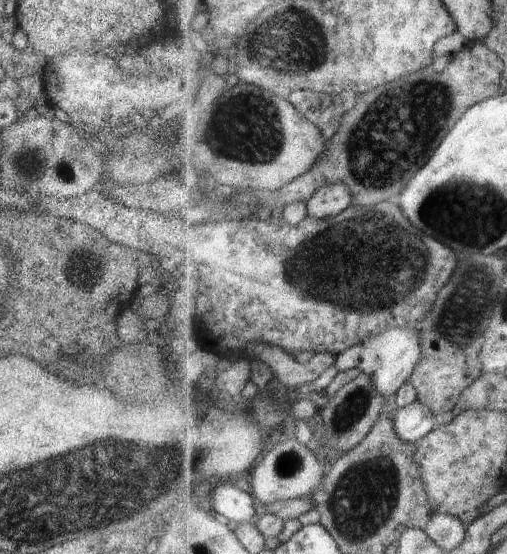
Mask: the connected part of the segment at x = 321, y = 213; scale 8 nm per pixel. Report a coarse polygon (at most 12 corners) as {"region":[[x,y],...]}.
{"region":[[346,184],[327,185],[307,203],[308,216],[333,218],[352,206]]}

